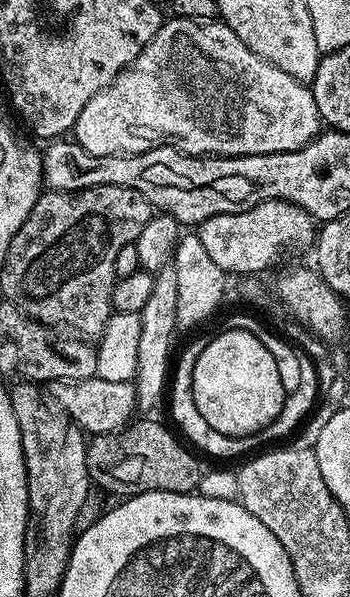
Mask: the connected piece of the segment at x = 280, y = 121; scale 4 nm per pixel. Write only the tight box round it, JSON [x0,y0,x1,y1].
[73,17,320,155]

